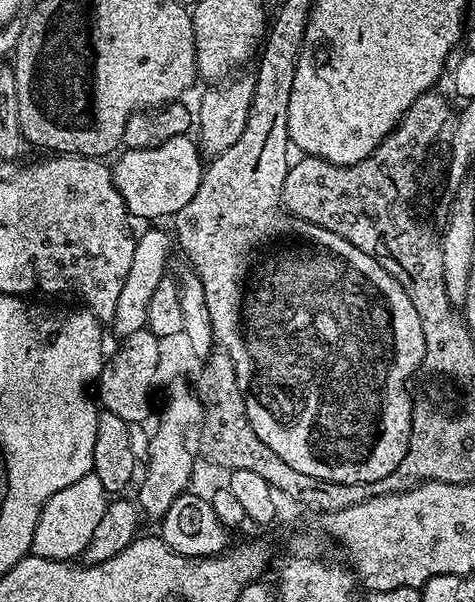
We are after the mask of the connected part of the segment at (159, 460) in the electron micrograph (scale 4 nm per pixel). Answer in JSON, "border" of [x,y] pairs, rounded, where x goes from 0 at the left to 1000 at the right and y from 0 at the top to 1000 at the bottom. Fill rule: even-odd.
{"border":[[[373,630],[347,646],[352,666],[343,671],[343,686],[335,691],[335,706],[309,738],[309,779],[299,779],[288,836],[295,852],[326,867],[341,865],[343,855],[373,834],[373,827],[404,809],[402,789],[411,784],[411,764],[402,759],[402,744],[394,739],[394,723],[402,709],[417,706],[427,694],[432,676],[413,646],[394,640],[392,630]]]}

